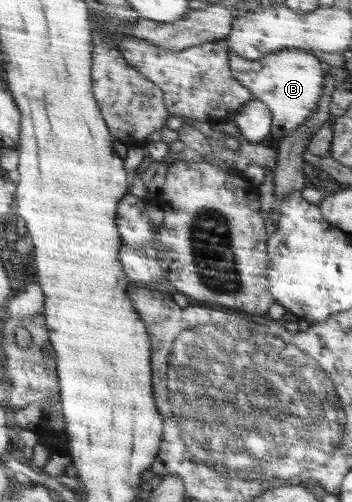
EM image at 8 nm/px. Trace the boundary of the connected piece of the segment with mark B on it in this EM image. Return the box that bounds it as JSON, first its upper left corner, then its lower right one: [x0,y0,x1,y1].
[230,49,326,142]

